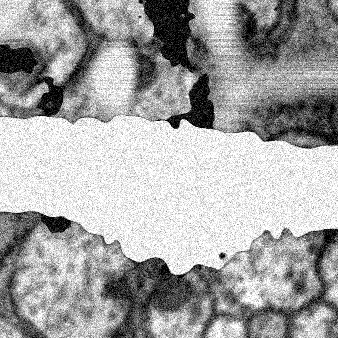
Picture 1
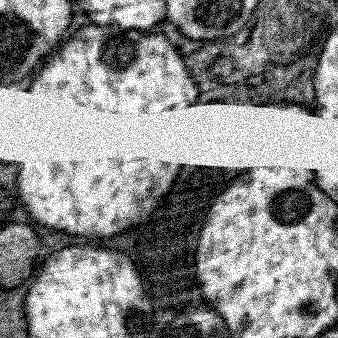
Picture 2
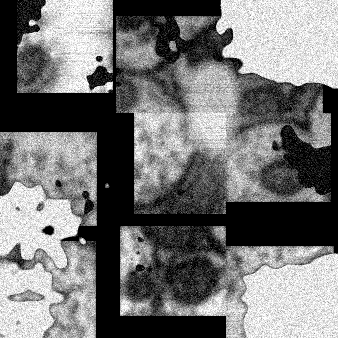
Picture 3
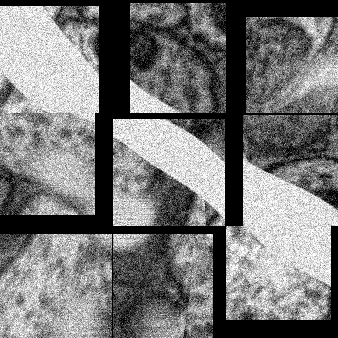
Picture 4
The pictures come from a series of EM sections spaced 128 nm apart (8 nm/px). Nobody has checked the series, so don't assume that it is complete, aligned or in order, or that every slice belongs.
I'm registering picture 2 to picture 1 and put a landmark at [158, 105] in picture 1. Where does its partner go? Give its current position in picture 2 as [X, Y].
[141, 87]

